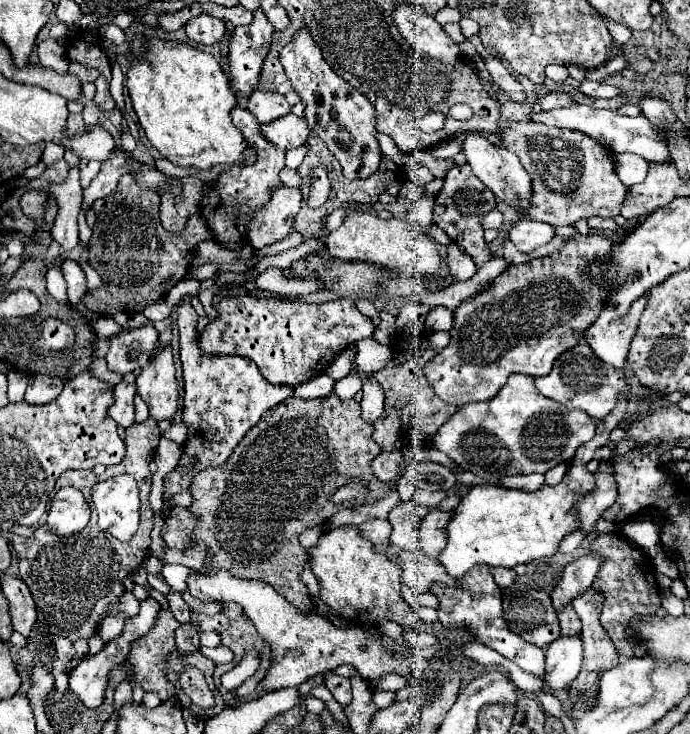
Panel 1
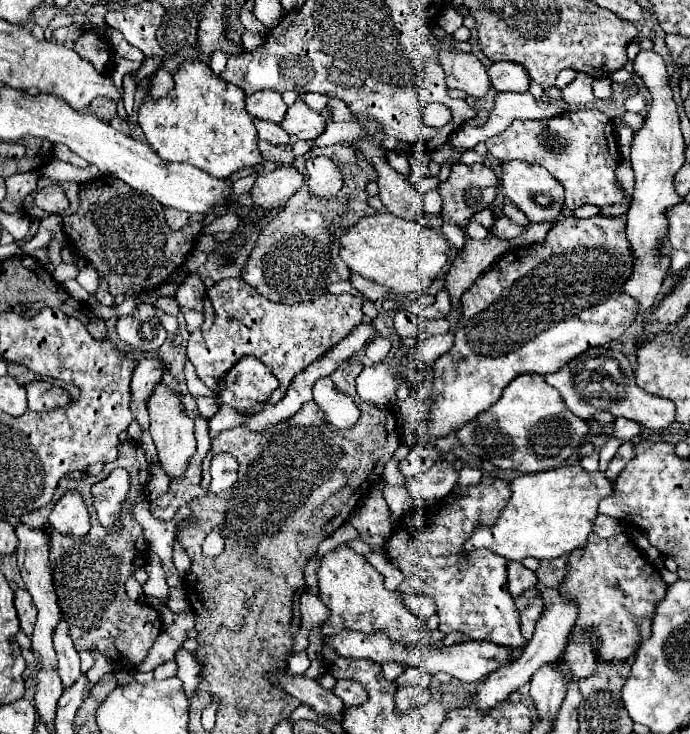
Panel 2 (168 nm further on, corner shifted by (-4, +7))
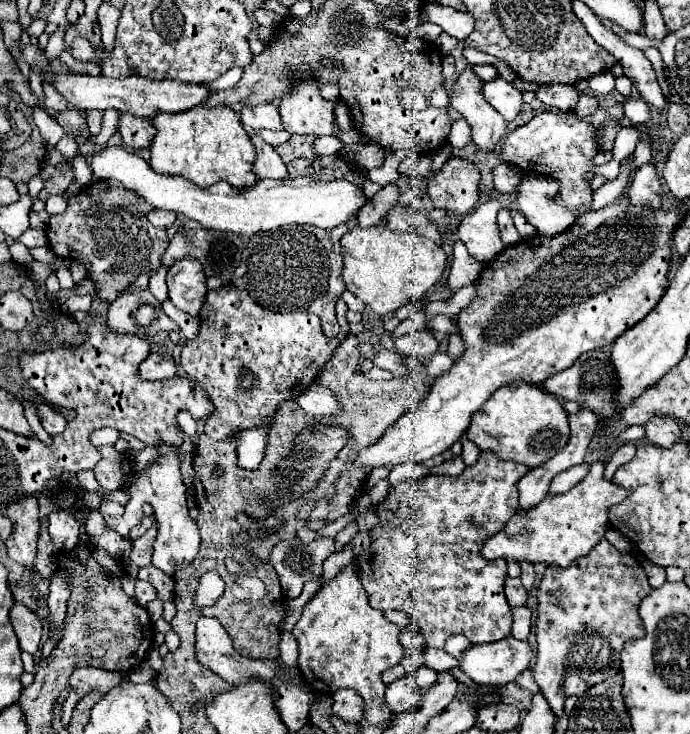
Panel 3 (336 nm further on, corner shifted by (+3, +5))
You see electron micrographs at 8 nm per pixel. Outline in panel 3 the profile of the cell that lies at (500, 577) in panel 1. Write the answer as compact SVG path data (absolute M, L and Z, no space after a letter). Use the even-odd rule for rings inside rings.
M506 578L506 598L508 598L508 604L510 604L512 608L516 608L516 606L526 606L528 592L524 590L520 578Z

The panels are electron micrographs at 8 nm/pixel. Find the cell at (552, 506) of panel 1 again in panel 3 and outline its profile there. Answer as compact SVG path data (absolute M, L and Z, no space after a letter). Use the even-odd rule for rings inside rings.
M592 464L588 476L578 482L572 490L560 496L546 496L538 506L520 514L516 512L508 526L496 536L492 536L482 550L482 556L488 560L506 558L506 560L530 560L530 562L546 562L554 566L570 566L576 558L586 556L606 534L608 524L608 508L620 504L630 490L616 486L614 482L604 478L604 464Z

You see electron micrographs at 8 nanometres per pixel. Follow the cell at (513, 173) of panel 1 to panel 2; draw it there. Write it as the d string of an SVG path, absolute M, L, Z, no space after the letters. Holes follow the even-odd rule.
M505 160L499 162L499 168L501 168L501 186L507 198L525 212L529 222L553 222L557 218L557 214L563 208L563 186L543 166L535 166L523 160ZM543 196L549 196L551 204L539 204L537 200L543 200Z

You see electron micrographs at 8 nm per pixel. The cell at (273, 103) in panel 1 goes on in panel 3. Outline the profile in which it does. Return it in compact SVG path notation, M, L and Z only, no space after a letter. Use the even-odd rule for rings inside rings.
M260 104L254 108L244 108L240 112L240 120L246 128L254 128L254 130L282 130L282 120L278 110L272 104Z

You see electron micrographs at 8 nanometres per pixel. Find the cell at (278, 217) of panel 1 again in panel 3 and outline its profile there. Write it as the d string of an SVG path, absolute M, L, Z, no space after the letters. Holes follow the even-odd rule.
M246 130L250 140L254 142L258 154L256 154L256 162L254 162L254 172L258 176L258 180L264 180L264 178L278 178L282 180L284 176L288 176L288 170L286 170L286 164L282 162L280 154L260 138L260 134L256 130Z

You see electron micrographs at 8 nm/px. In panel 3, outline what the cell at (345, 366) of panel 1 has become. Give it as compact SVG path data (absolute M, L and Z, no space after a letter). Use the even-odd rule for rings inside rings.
M254 428L254 430L244 430L236 436L236 454L238 465L247 470L256 470L262 462L264 448L266 448L266 434L268 428Z

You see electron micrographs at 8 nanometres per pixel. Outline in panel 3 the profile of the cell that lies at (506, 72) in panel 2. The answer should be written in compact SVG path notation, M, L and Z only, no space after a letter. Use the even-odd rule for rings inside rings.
M478 64L478 66L472 66L472 70L480 80L492 80L498 76L496 66L492 66L492 64Z

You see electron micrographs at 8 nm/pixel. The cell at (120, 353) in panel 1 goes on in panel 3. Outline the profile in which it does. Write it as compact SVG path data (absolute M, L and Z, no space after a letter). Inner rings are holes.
M148 288L138 292L126 290L120 294L108 306L108 326L114 332L130 332L142 338L152 338L158 332L178 330Z

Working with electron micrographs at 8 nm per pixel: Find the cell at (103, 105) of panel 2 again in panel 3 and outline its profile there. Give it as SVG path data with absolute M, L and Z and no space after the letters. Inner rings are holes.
M92 110L92 112L86 112L86 120L88 120L88 126L90 126L90 134L96 136L100 132L100 124L102 124L102 112L98 110Z

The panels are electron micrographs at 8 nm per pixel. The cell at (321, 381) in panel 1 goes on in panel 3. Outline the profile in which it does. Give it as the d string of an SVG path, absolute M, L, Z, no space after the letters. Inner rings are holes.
M314 382L304 394L300 394L300 398L296 402L310 416L336 416L342 412L334 394L318 382Z

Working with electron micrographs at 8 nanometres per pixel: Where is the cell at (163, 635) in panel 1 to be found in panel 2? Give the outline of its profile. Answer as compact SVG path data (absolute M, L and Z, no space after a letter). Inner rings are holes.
M135 440L125 442L125 456L121 456L117 462L105 464L105 470L101 476L79 476L79 478L63 476L57 484L51 504L56 503L63 492L79 490L85 504L89 506L91 530L85 536L53 534L51 528L45 525L48 524L48 516L54 505L47 505L29 514L24 514L20 517L20 522L30 528L45 527L43 530L49 530L47 536L49 536L49 562L53 568L53 586L55 586L55 594L59 598L61 614L63 614L65 622L69 624L69 636L73 638L75 648L81 652L81 650L91 650L95 646L103 654L113 658L117 664L131 668L131 670L137 670L143 664L145 656L149 654L153 642L157 640L157 636L161 634L161 628L163 628L163 622L161 622L155 608L151 608L143 602L131 600L125 592L125 580L129 576L133 576L133 572L137 568L147 564L149 548L147 548L147 542L143 538L141 526L130 514L132 507L126 507L126 500L123 502L121 520L119 520L121 530L119 532L107 532L97 520L97 512L93 508L93 496L91 496L91 486L95 482L103 480L113 468L119 468L119 466L123 466L131 474L129 497L132 503L143 500L145 482L149 476L147 474L149 472L149 460L145 456L145 448ZM139 536L141 536L141 548L137 554ZM61 538L63 538L63 544L61 544Z

